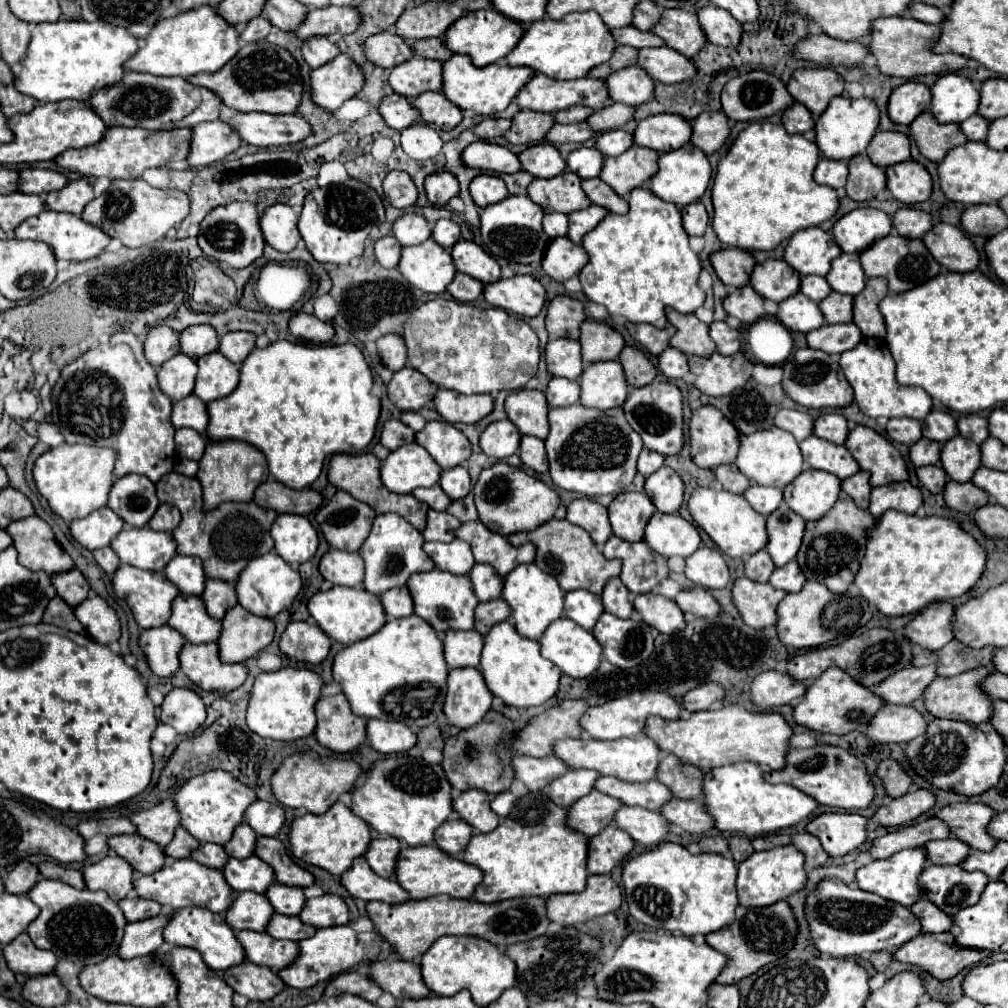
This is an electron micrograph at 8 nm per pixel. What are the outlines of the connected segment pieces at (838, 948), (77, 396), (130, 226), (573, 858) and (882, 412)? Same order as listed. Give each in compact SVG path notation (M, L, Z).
M824 878L814 892L806 896L804 916L810 928L810 938L820 954L834 958L860 956L864 952L892 952L904 942L920 934L920 922L910 908L884 900L860 888L850 888L838 878Z
M118 332L108 344L100 344L72 364L68 364L52 390L52 422L62 430L68 444L92 444L108 446L118 450L118 460L114 476L122 478L126 474L142 474L152 482L158 482L164 474L174 468L174 428L170 420L172 400L160 392L156 380L156 368L144 358L142 344L130 332Z
M112 180L108 190L100 198L94 198L84 208L82 220L90 222L92 226L98 226L110 238L118 238L126 248L140 248L140 246L146 246L148 242L152 244L160 238L164 238L170 228L174 228L176 224L180 224L188 216L188 212L190 212L190 200L180 190L160 190L160 188L150 186L144 180Z
M526 792L496 830L478 834L468 842L462 862L484 872L484 878L480 886L476 886L472 900L492 904L524 896L548 898L552 894L582 892L588 878L586 854L588 838L566 828L566 808L552 804L542 794L538 796Z
M864 338L856 348L842 352L840 366L844 370L846 380L854 388L854 400L856 400L858 408L870 418L908 416L908 418L924 420L924 416L928 416L928 412L932 410L932 398L922 388L900 386L896 382L896 378L894 378L896 364L894 364L894 358L890 354L886 340L882 340L882 338Z

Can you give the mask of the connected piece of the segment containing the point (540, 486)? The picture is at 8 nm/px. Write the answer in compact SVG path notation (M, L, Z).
M496 462L490 468L482 470L474 486L474 502L480 514L480 520L496 534L510 536L514 532L530 532L542 522L554 518L554 512L560 506L560 496L556 490L546 486L542 480L526 474L522 468L514 468L506 462Z

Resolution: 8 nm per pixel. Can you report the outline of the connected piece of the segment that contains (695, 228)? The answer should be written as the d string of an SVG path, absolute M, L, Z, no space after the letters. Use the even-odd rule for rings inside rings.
M694 202L682 208L682 220L684 220L684 230L690 236L702 236L708 226L708 212L702 202Z

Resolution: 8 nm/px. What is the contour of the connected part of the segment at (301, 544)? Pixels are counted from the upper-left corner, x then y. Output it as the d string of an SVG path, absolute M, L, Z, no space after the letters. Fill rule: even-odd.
M278 514L272 524L272 538L276 542L276 552L292 568L310 560L318 550L318 532L306 516Z

